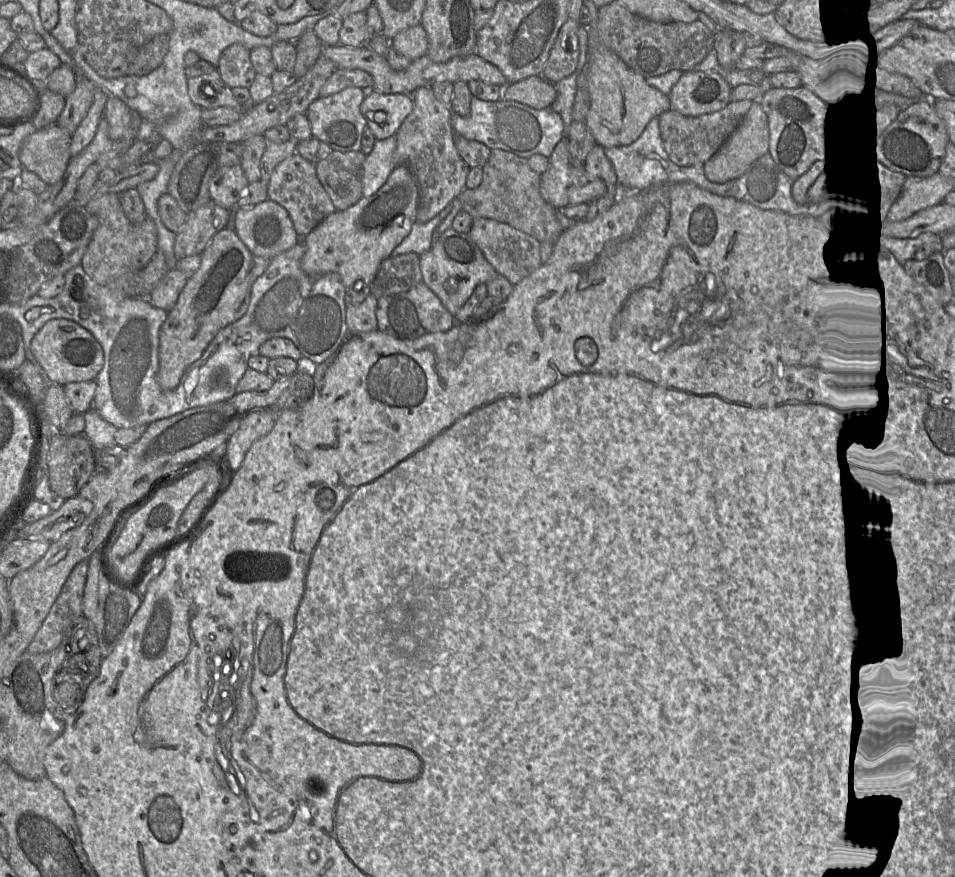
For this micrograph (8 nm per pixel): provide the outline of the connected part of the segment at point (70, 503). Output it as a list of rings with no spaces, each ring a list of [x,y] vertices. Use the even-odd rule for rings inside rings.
[[[79,495],[66,499],[60,509],[36,522],[26,524],[19,531],[17,539],[53,543],[68,530],[81,525],[92,510],[93,503]]]

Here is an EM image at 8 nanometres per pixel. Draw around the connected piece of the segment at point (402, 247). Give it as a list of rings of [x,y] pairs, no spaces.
[[[448,204],[438,215],[430,221],[421,223],[416,221],[408,236],[396,247],[390,257],[402,254],[416,253],[418,255],[427,252],[432,246],[432,235],[436,227],[451,212],[452,205]]]

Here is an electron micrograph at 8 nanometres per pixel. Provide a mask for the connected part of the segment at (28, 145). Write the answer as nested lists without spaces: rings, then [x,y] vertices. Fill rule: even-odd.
[[[57,123],[36,130],[22,143],[19,152],[21,165],[46,184],[57,183],[72,158],[69,150],[71,136]]]

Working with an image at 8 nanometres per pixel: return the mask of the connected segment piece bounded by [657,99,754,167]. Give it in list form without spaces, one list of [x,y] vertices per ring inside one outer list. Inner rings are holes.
[[[749,99],[730,102],[720,111],[697,117],[684,116],[674,110],[659,115],[663,147],[671,162],[682,167],[704,165],[737,129],[753,103]]]

